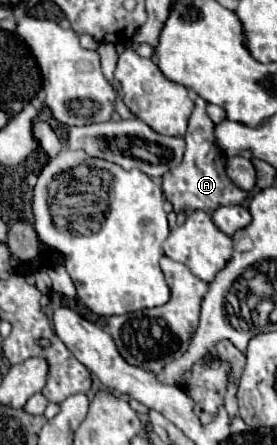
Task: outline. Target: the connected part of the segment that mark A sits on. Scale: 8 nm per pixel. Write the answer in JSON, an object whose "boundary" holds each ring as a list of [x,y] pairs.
{"boundary":[[[194,97],[194,111],[188,121],[188,131],[184,135],[184,141],[186,141],[186,153],[182,163],[162,177],[162,191],[166,199],[172,203],[176,213],[186,211],[186,215],[190,215],[192,211],[202,209],[210,215],[212,211],[216,211],[216,207],[240,205],[250,197],[248,191],[236,187],[226,175],[226,157],[216,145],[214,123],[206,115],[206,101],[202,97]]]}

